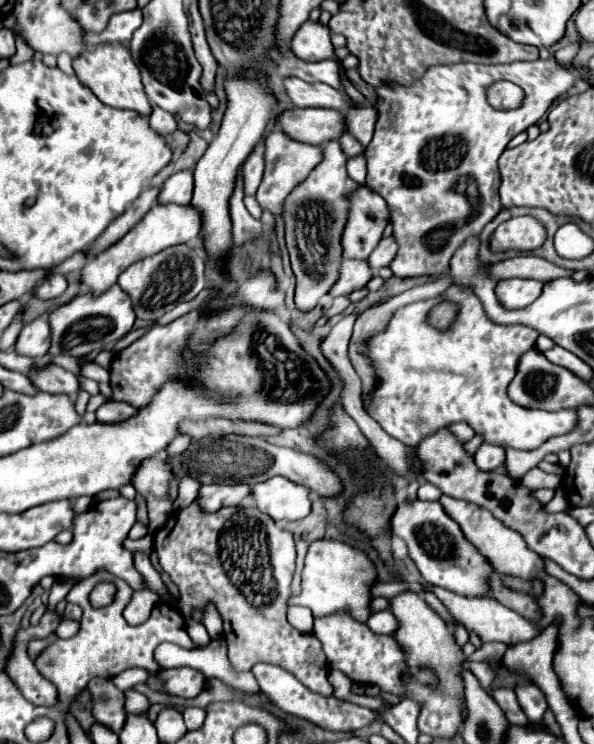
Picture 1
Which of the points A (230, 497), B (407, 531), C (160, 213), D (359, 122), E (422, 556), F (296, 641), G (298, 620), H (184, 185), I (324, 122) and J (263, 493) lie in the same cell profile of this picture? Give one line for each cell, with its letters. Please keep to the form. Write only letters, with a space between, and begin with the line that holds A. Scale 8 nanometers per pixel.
A
B E
C
D
F
G
H
I
J

